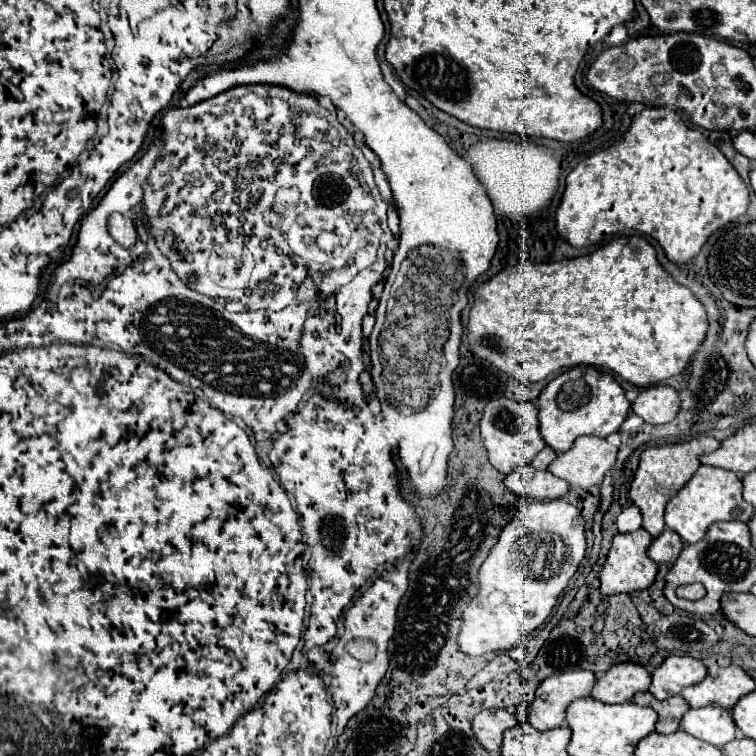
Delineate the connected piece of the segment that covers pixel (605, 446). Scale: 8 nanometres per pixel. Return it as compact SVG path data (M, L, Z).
M578 437L566 453L558 453L556 461L548 467L550 473L568 481L572 487L602 485L606 473L616 465L618 447L602 437Z

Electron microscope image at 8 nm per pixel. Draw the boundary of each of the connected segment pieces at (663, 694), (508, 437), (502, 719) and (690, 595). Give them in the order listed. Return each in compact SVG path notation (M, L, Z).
M670 655L652 673L650 693L656 699L664 701L666 697L680 695L682 689L700 683L702 677L706 675L708 675L708 669L700 659L694 659L690 655Z
M494 399L486 405L482 421L480 421L480 435L488 449L490 463L504 475L512 473L524 463L532 463L532 459L546 447L540 425L538 425L538 407L534 403L520 403L514 399Z
M484 709L474 717L472 729L482 747L486 747L488 751L500 751L504 731L516 727L518 723L520 719L516 713L508 713L506 709Z
M701 583L685 584L676 590L678 597L691 601L700 599L705 595L705 593L706 590Z

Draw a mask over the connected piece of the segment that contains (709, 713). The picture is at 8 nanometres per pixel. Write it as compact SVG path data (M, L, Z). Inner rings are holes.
M702 707L690 709L682 719L682 729L692 737L706 741L714 747L724 747L734 741L738 735L738 727L732 719L732 713L722 707Z

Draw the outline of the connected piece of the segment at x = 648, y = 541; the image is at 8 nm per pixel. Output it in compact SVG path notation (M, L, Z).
M638 529L634 533L618 533L612 541L612 549L606 557L606 565L600 573L600 591L602 595L618 595L648 589L658 575L658 565L648 557L648 547L652 545L652 535L646 529Z

